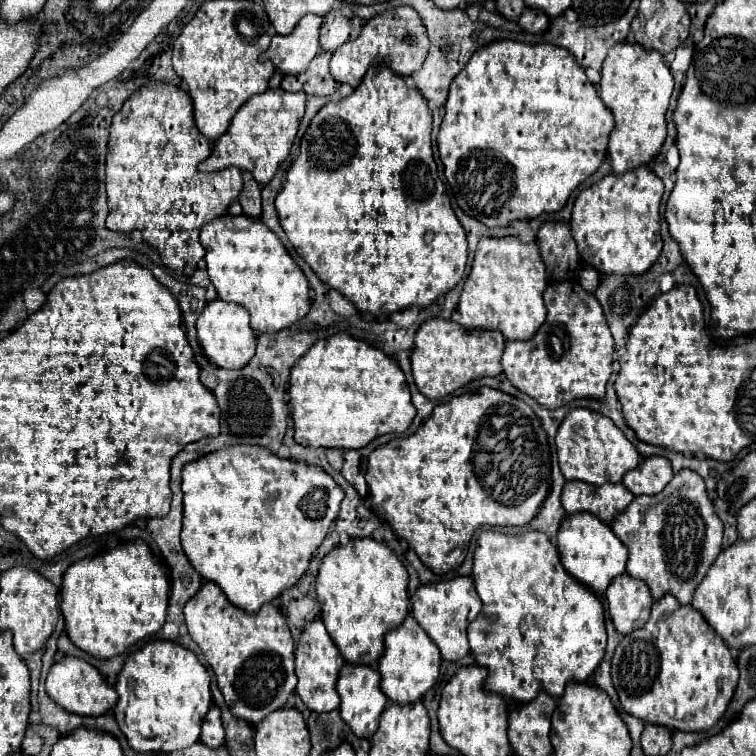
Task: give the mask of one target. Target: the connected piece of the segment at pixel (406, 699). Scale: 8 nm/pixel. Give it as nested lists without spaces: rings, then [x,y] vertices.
[[[409,614],[399,628],[387,632],[387,636],[385,636],[385,652],[379,660],[383,694],[391,702],[401,704],[401,706],[417,702],[437,682],[439,666],[441,666],[439,648],[427,636],[427,632],[423,632],[423,628],[419,628],[419,624],[415,624],[415,618]]]

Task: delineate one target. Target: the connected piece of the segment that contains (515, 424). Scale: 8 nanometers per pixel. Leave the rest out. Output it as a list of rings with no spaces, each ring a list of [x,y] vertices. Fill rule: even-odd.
[[[481,388],[475,394],[461,394],[461,396],[455,396],[451,402],[437,406],[433,410],[433,414],[429,416],[429,420],[413,436],[409,436],[409,438],[395,438],[391,442],[387,442],[385,446],[375,448],[369,454],[369,466],[367,466],[365,480],[369,484],[369,496],[371,496],[373,512],[381,520],[389,522],[399,538],[409,542],[409,546],[417,552],[417,556],[421,558],[421,562],[429,570],[433,570],[435,574],[445,574],[445,572],[461,566],[461,562],[465,560],[465,554],[467,554],[465,548],[469,546],[471,536],[473,536],[473,532],[479,526],[525,526],[525,524],[529,524],[535,518],[535,514],[539,512],[541,504],[545,502],[545,498],[549,494],[549,480],[551,480],[549,476],[551,476],[549,442],[547,442],[547,434],[541,428],[541,422],[535,416],[535,412],[523,400],[519,400],[515,396],[509,396],[505,392],[491,390],[491,388]]]

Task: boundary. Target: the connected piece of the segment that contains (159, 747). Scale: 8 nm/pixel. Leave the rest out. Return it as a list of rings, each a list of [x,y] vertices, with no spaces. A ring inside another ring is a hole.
[[[153,640],[127,656],[115,684],[119,702],[113,714],[129,746],[137,752],[177,752],[195,744],[203,716],[211,708],[209,682],[197,656],[171,640]]]

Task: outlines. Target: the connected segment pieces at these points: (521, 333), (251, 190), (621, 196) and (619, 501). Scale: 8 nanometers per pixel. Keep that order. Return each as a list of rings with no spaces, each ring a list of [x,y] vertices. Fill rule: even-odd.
[[[513,236],[481,238],[459,298],[459,324],[465,328],[495,328],[507,340],[529,340],[547,316],[543,304],[545,288],[547,272],[537,242],[521,242]]]
[[[243,172],[243,190],[239,194],[239,204],[243,206],[243,214],[251,218],[261,216],[261,188],[249,172]]]
[[[647,166],[625,172],[623,176],[609,174],[583,190],[575,200],[571,216],[571,232],[581,260],[601,274],[639,276],[647,272],[659,258],[663,244],[659,236],[661,196],[663,182]]]
[[[565,482],[561,504],[569,516],[589,512],[605,524],[611,524],[621,512],[625,512],[633,498],[635,496],[627,492],[623,484],[605,484],[603,488],[595,488],[583,482]]]

